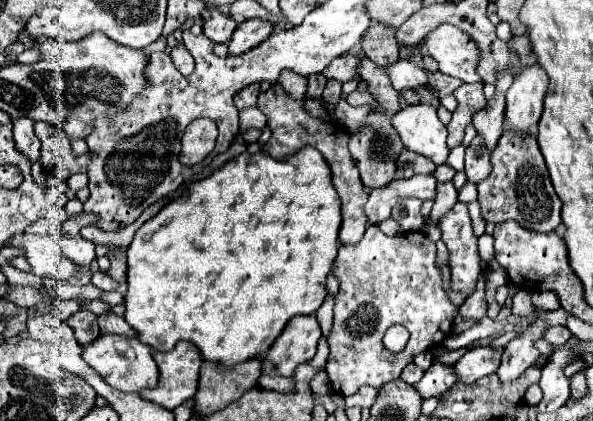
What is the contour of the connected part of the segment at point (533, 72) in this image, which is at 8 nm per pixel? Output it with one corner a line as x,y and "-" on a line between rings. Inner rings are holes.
528,65
514,77
506,93
506,127
518,133
534,133
542,115
548,77
540,65

